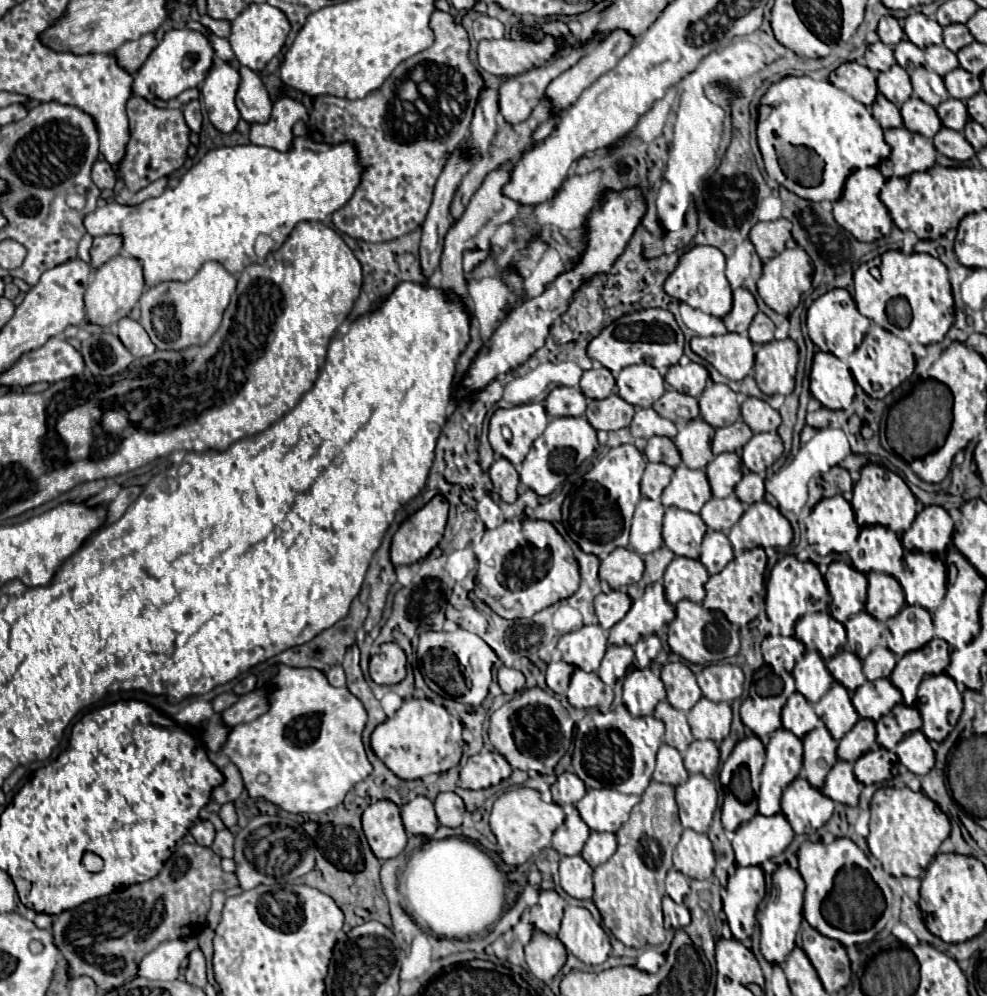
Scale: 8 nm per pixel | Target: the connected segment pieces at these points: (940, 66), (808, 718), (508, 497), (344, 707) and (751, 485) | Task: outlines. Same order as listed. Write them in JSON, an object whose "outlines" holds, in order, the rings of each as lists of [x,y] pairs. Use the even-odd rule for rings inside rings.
{"outlines":[[[[927,46],[925,48],[925,60],[927,60],[925,68],[933,70],[939,76],[945,76],[959,66],[957,56],[945,46]]],[[[799,692],[791,694],[787,704],[783,706],[781,720],[783,720],[783,728],[791,730],[797,738],[803,738],[803,734],[807,734],[815,726],[819,726],[819,716],[815,714],[811,704]]],[[[497,458],[489,470],[493,486],[497,488],[499,496],[505,502],[515,502],[517,500],[517,484],[519,484],[519,474],[513,468],[511,462],[507,462],[505,458]]],[[[281,664],[277,676],[267,682],[267,688],[269,710],[253,722],[235,726],[227,734],[223,754],[239,768],[251,798],[265,798],[267,802],[293,814],[323,812],[339,806],[347,792],[373,770],[361,738],[367,722],[363,704],[347,688],[331,686],[327,676],[315,668],[289,668]]],[[[745,470],[739,486],[735,488],[735,494],[737,494],[737,498],[739,498],[745,506],[763,500],[763,496],[765,496],[763,478],[759,478],[757,474],[751,474],[749,470]]]]}

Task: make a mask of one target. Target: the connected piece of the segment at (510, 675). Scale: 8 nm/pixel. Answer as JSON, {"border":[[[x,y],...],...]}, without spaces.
{"border":[[[501,668],[499,674],[497,674],[497,678],[499,678],[499,686],[501,686],[501,690],[507,692],[507,694],[515,694],[517,690],[523,688],[523,684],[519,684],[519,672],[517,672],[517,670]]]}

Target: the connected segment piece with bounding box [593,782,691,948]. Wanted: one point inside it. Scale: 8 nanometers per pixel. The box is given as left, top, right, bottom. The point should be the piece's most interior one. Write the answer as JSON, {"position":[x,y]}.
{"position":[628,888]}

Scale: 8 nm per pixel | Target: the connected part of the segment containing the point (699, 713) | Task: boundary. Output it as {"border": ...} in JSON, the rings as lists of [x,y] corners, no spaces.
{"border":[[[701,698],[687,712],[687,720],[697,740],[713,740],[719,744],[729,736],[731,706],[725,702],[711,702],[707,698]]]}

